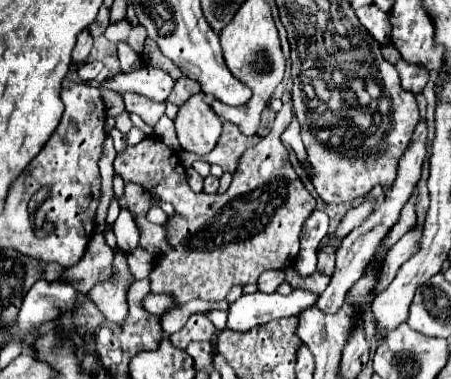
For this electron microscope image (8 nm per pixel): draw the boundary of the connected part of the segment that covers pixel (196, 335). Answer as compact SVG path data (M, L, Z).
M193 314L189 322L185 324L185 346L193 340L199 342L209 342L215 336L217 328L203 316L203 314Z

